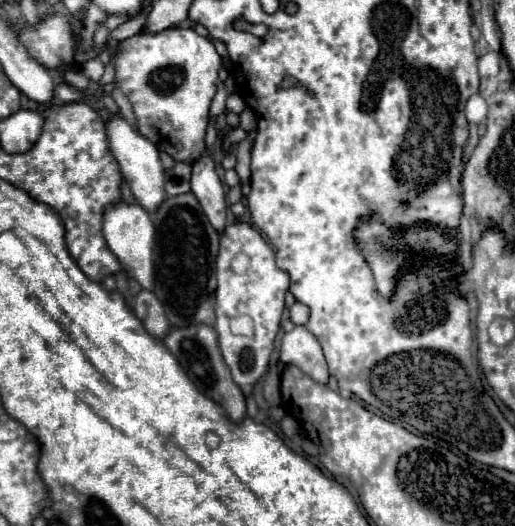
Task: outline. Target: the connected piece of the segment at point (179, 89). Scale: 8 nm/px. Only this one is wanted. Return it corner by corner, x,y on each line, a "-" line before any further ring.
166,28
158,34
136,34
132,50
114,56
116,86
128,96
138,130
152,140
158,150
166,150
174,162
194,164
204,152
204,136
210,118
210,102
218,86
218,70
224,66
214,44
190,28

